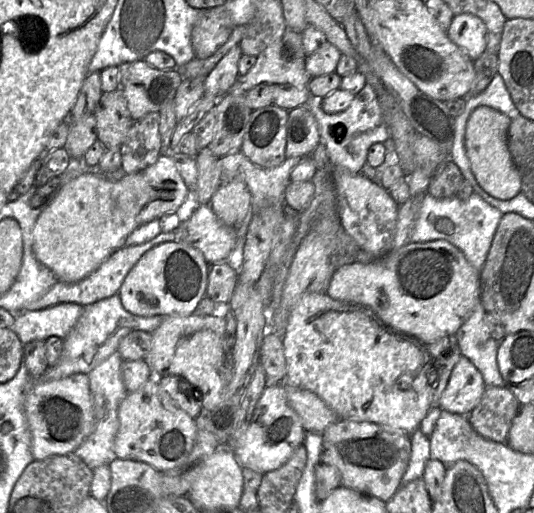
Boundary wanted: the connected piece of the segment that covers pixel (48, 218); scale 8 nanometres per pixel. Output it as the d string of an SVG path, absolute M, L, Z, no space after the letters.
M161 154L152 165L137 173L125 174L118 181L82 174L59 187L40 206L43 211L32 231L33 253L54 273L58 282L76 283L124 247L126 239L135 229L167 214L186 212L191 201L191 191L170 154Z

